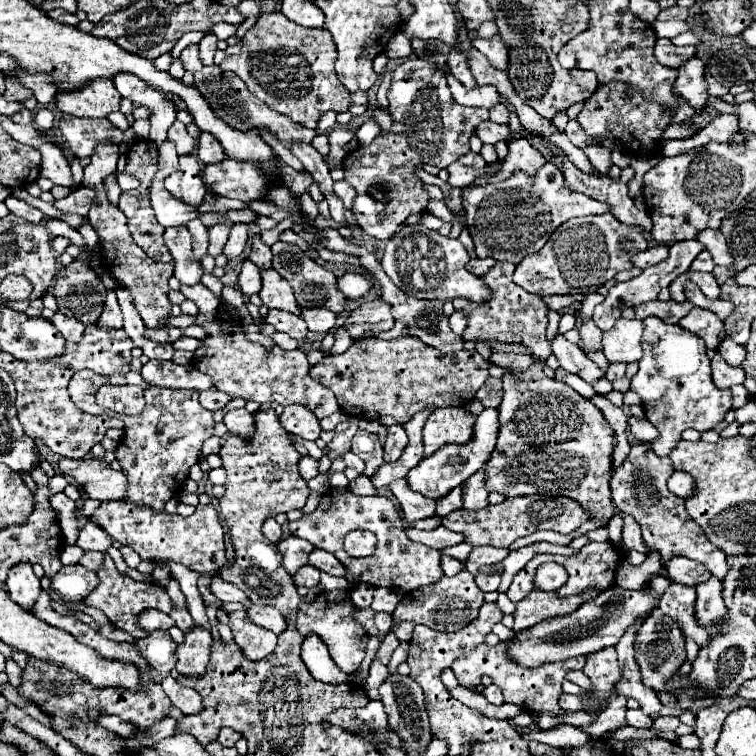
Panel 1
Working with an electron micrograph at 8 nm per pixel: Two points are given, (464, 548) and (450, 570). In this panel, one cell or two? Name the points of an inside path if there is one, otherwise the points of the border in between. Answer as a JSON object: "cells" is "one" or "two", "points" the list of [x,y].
{"cells":"two","points":[[441,554],[446,554],[458,558],[458,561],[461,561],[463,563],[463,566],[465,566]]}

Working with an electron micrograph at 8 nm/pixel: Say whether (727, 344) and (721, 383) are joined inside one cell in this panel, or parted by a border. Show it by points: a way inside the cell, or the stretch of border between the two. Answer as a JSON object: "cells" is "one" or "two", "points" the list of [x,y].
{"cells":"two","points":[[717,352],[720,353],[720,355],[724,358],[724,361],[728,363],[728,365],[732,365],[732,367],[740,366]]}

